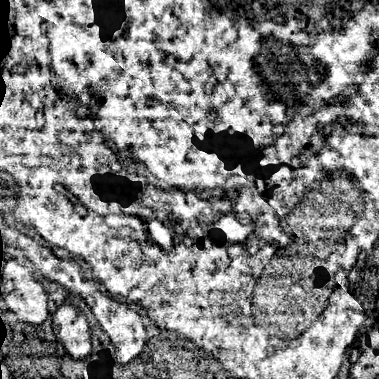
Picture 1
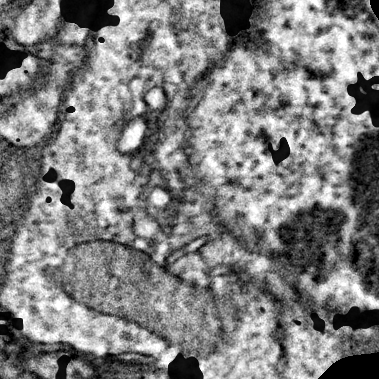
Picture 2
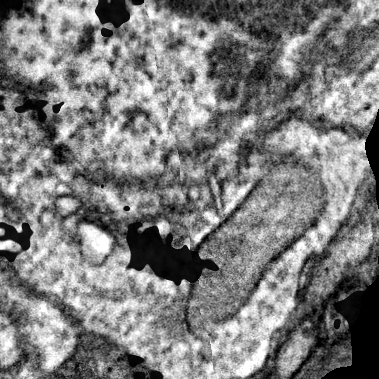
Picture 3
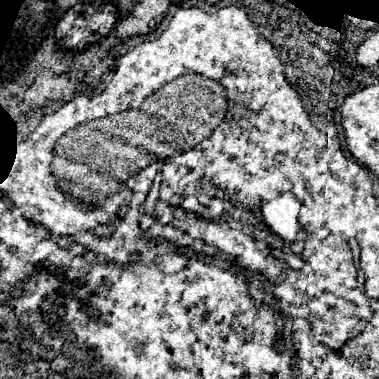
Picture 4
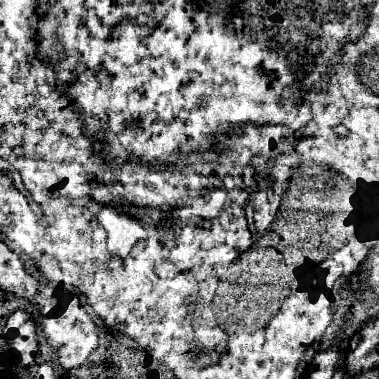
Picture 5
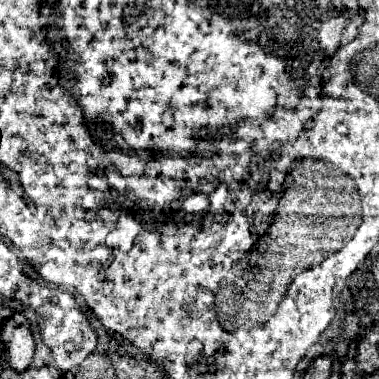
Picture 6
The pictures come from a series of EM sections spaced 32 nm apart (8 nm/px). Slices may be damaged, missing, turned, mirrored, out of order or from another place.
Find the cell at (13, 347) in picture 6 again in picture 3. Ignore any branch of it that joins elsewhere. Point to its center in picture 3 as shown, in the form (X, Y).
(1, 336)

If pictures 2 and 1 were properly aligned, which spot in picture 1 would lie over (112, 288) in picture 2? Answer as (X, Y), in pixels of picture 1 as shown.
(301, 292)

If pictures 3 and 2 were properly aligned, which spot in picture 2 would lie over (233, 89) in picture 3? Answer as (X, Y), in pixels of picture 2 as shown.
(291, 239)

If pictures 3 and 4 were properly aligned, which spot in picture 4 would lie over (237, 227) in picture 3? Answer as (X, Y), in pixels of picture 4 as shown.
(149, 152)

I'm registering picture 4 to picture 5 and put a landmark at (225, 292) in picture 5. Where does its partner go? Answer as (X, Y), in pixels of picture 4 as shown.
(207, 122)

